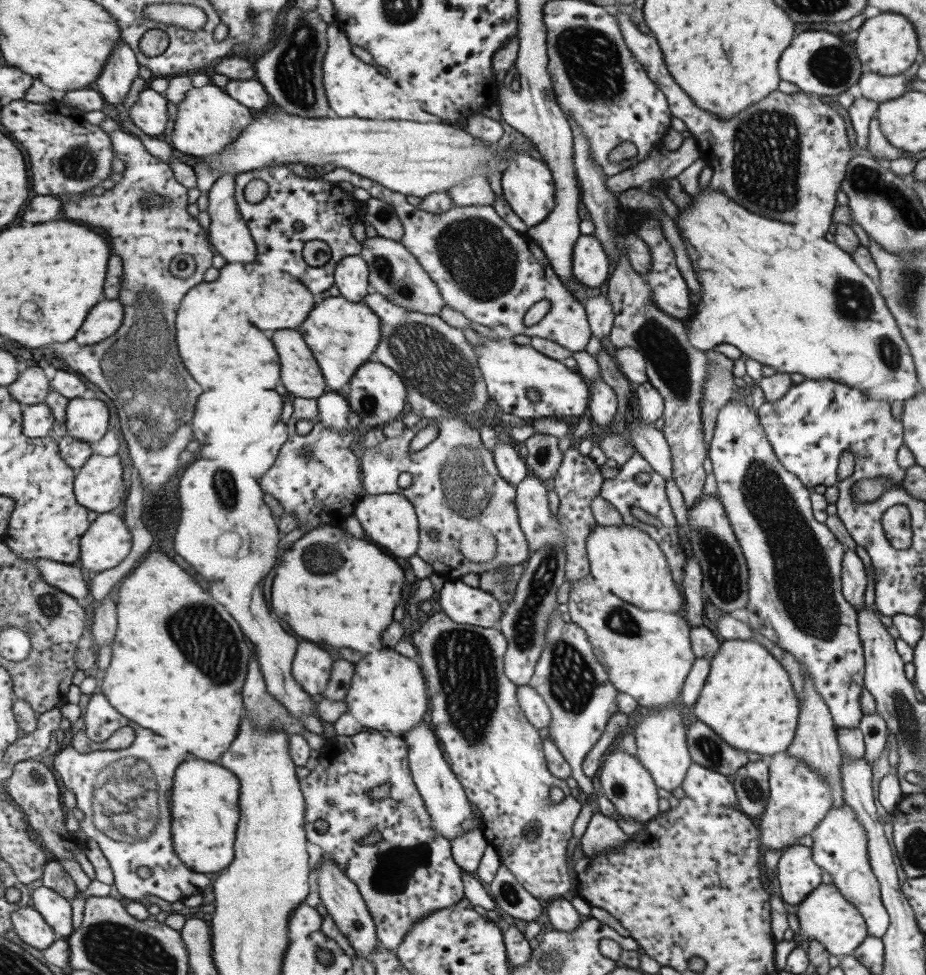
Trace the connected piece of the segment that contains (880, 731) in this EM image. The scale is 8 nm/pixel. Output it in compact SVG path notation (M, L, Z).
M876 713L862 715L857 728L862 732L864 742L864 755L862 758L868 765L871 765L873 760L879 758L881 751L887 745L888 730L885 721Z

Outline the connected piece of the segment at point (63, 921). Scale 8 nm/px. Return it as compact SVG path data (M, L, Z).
M41 885L32 893L34 907L45 918L59 938L68 938L76 932L73 928L73 908L70 900L56 889Z

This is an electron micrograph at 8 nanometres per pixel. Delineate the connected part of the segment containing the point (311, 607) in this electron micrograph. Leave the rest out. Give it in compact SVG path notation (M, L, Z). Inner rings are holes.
M320 526L311 532L306 532L299 540L293 542L282 555L280 559L280 565L277 568L272 589L271 589L271 606L273 612L279 618L283 618L285 622L289 622L293 626L293 630L307 638L307 640L313 640L313 642L323 642L323 644L331 644L331 646L337 646L337 648L351 648L358 650L359 652L371 652L373 649L381 649L381 642L379 642L379 636L381 632L387 628L387 624L391 622L391 616L393 616L393 608L399 604L399 598L401 598L401 584L403 584L403 572L399 568L399 564L395 564L389 556L385 556L379 548L373 546L373 542L368 537L361 539L355 538L352 535L344 532L343 528L337 526Z

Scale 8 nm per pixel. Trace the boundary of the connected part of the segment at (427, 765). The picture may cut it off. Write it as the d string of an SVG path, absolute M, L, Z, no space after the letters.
M426 720L417 723L415 727L404 734L404 740L407 741L407 759L409 760L412 780L432 817L434 829L449 842L462 832L480 829L480 821L477 822L477 819L473 819L465 793L447 762L443 759L443 754L441 754L436 736L429 723Z

